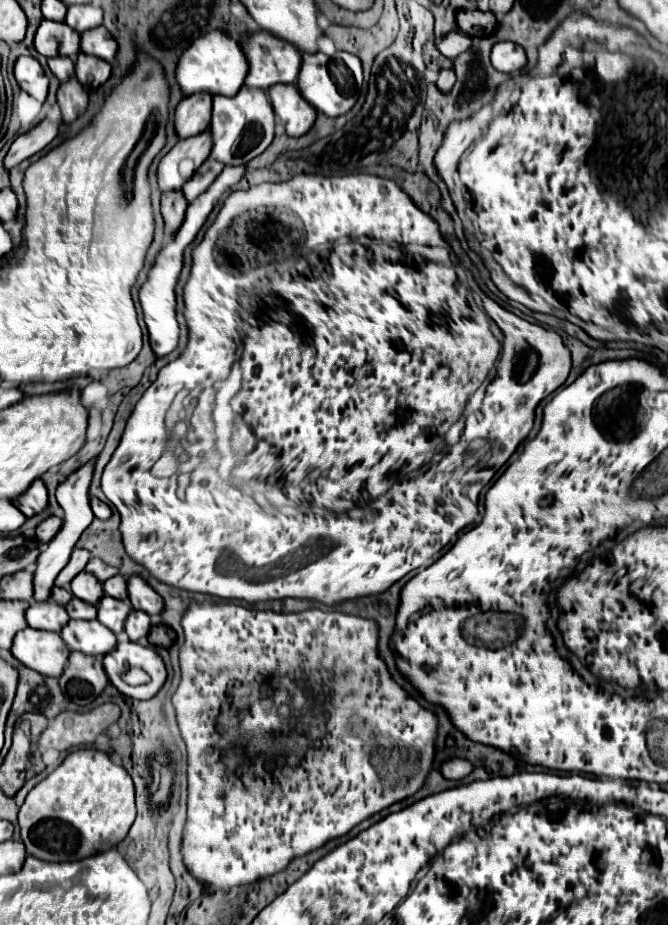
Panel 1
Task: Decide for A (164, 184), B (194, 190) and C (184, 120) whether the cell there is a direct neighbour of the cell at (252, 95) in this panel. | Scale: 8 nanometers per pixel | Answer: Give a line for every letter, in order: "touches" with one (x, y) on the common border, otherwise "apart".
A: touches (210, 143)
B: touches (217, 161)
C: touches (210, 113)

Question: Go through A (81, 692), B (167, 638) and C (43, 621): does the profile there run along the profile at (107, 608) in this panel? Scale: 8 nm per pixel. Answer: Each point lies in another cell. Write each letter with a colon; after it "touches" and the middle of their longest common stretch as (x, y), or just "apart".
A: apart
B: apart
C: apart

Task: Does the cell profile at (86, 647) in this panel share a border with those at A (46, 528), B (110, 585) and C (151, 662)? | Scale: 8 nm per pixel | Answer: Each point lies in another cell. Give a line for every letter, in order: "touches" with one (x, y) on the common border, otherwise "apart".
A: apart
B: apart
C: touches (111, 650)

